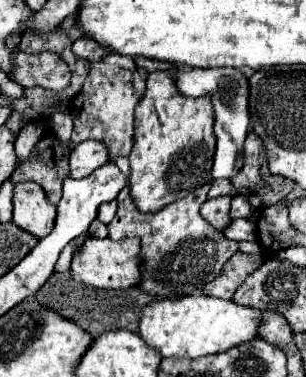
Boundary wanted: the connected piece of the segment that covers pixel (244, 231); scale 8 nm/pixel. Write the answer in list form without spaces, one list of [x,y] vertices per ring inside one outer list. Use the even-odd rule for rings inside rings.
[[[236,219],[230,223],[230,227],[224,231],[228,239],[236,241],[256,241],[256,225],[248,219]]]

